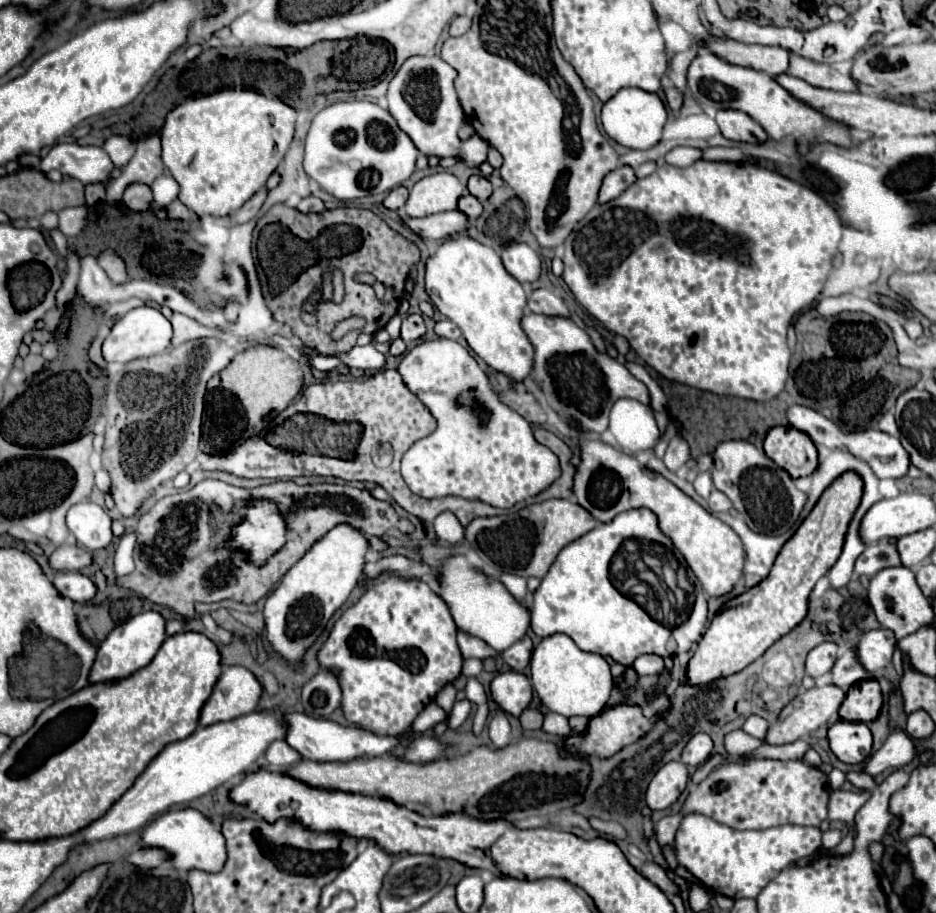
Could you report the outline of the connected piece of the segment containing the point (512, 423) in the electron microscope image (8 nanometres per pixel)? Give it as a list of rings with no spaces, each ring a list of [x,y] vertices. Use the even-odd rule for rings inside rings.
[[[448,338],[422,342],[406,352],[398,366],[398,372],[406,388],[418,396],[418,400],[438,422],[436,430],[426,438],[414,442],[402,458],[402,478],[414,494],[422,498],[460,496],[466,500],[486,502],[494,508],[512,508],[514,504],[534,498],[536,494],[546,490],[562,474],[558,456],[534,438],[530,424],[518,412],[500,402],[488,374],[462,344]]]

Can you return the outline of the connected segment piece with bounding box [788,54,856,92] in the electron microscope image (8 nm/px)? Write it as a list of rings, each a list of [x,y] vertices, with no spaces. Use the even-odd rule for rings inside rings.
[[[790,54],[788,74],[796,76],[816,88],[840,90],[840,92],[854,92],[856,82],[850,78],[850,62],[838,66],[818,66],[798,54]]]

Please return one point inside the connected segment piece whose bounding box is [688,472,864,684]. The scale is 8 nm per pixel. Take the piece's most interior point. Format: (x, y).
(739, 634)

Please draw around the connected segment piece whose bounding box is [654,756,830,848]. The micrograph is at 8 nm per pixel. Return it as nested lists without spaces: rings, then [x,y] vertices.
[[[738,756],[736,762],[714,768],[706,780],[692,786],[684,806],[678,814],[664,816],[656,822],[656,838],[660,846],[672,846],[676,830],[684,816],[702,814],[726,824],[734,830],[764,830],[782,824],[818,826],[826,820],[826,806],[830,796],[828,776],[802,760],[766,760],[754,756]]]

